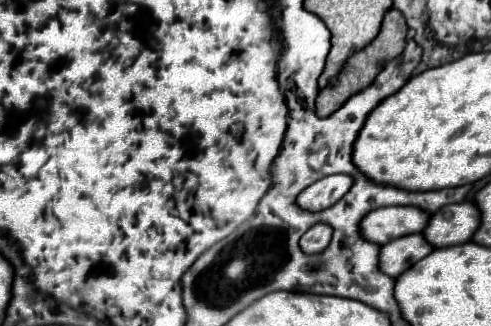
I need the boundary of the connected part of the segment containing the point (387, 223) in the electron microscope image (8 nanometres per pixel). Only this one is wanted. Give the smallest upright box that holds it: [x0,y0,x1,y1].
[360,206,430,244]

